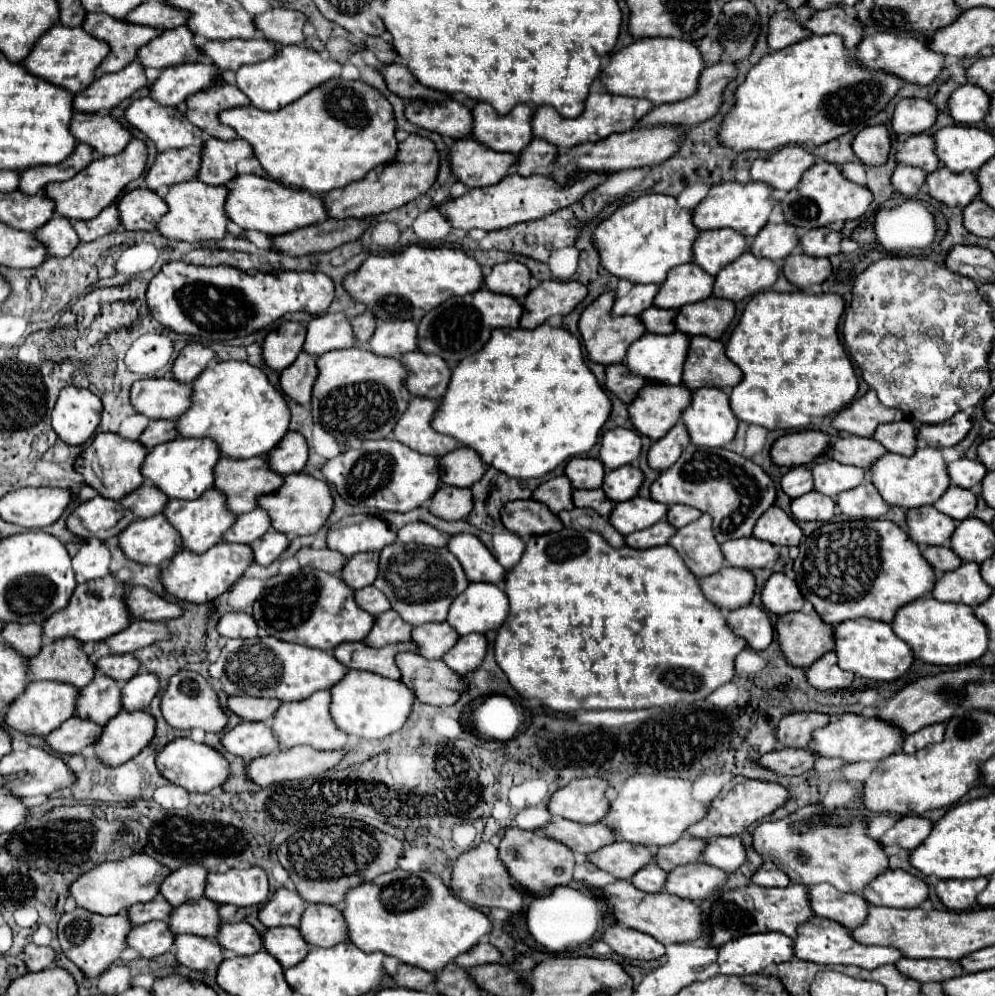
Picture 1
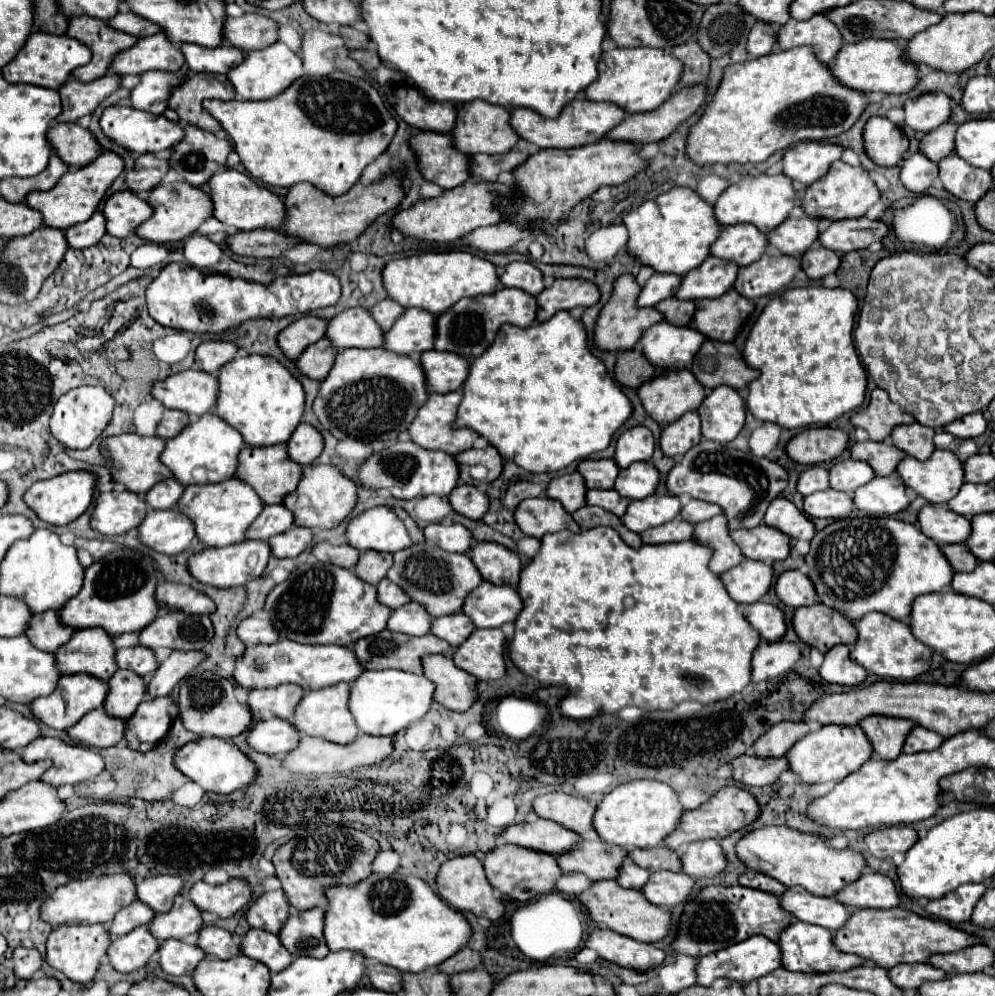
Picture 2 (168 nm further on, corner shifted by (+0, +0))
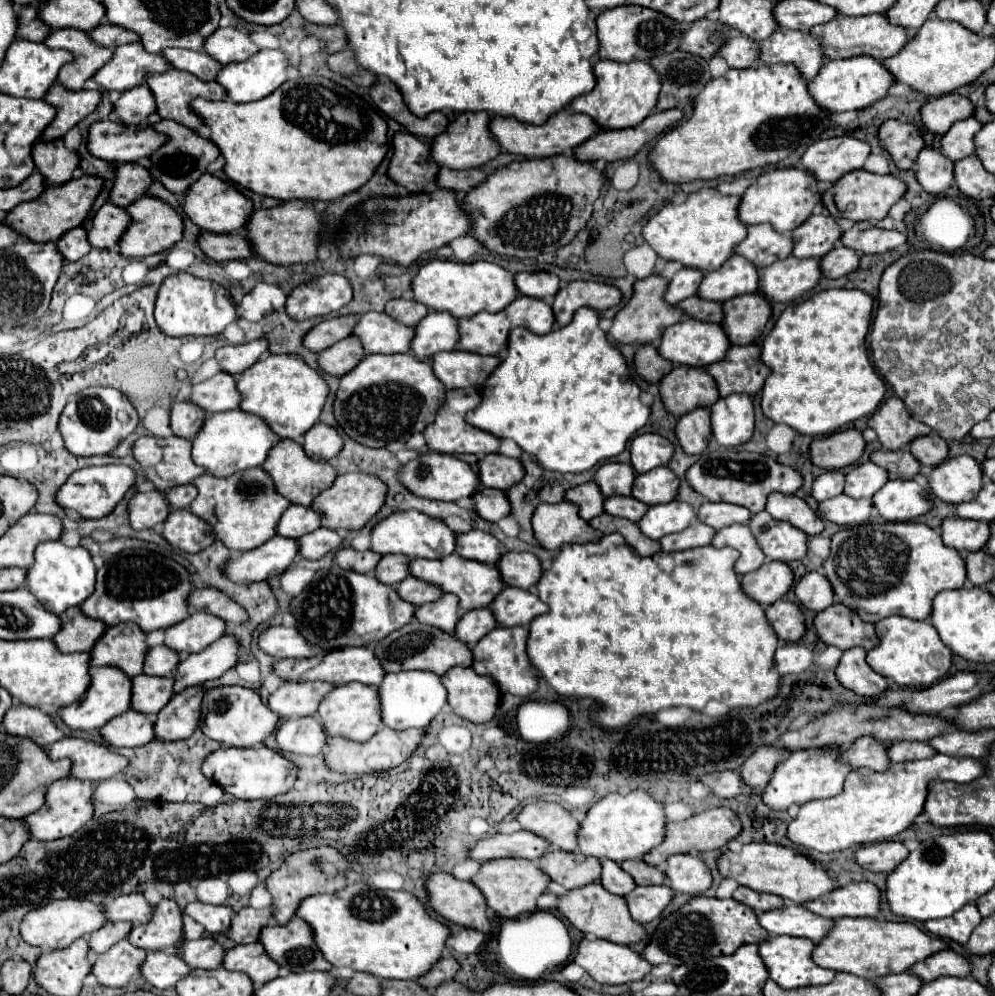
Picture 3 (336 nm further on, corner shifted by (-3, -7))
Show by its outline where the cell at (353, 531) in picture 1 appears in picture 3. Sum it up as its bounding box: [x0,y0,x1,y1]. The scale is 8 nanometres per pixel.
[371,510,455,558]

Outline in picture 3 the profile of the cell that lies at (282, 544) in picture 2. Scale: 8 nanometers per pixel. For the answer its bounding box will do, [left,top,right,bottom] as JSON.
[297,528,343,560]

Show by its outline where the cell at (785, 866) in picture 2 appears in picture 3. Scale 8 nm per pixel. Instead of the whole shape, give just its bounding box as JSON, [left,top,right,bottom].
[719,842,837,904]

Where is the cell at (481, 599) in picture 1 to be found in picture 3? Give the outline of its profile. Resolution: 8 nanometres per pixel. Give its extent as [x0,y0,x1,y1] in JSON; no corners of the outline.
[489,586,547,628]

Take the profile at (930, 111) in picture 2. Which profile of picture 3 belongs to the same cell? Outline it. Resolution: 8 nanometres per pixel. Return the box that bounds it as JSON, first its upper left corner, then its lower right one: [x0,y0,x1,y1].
[921,94,973,134]

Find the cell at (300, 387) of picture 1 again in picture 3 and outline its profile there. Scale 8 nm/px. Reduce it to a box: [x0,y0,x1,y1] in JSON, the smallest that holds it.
[317,336,365,378]

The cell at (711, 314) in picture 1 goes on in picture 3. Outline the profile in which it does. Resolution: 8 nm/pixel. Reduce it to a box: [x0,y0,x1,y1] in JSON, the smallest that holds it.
[723,294,771,344]

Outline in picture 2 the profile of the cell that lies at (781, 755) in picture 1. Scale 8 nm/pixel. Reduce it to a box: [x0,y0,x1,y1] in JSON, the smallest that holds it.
[732,755,788,785]

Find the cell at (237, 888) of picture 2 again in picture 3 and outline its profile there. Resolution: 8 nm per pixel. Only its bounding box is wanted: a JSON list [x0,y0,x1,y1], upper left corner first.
[185,902,233,934]

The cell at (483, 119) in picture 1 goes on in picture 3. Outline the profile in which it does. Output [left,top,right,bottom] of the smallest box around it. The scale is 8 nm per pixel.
[431,112,501,168]

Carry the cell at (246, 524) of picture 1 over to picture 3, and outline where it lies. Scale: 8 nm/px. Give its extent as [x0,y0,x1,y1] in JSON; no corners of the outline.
[275,504,321,540]

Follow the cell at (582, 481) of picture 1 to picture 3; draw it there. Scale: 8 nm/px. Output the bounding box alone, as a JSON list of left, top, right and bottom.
[593,462,635,498]

